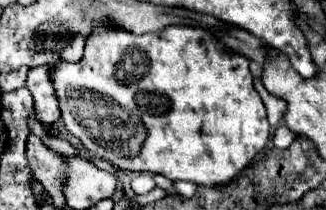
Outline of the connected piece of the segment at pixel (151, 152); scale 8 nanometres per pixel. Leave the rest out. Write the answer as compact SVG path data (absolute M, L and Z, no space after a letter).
M101 23L95 27L93 35L87 39L85 45L85 55L81 61L77 63L65 63L59 61L53 65L53 87L61 105L61 119L67 127L69 133L73 133L77 139L81 139L81 143L85 145L85 149L101 159L107 159L111 165L125 169L125 171L151 171L151 173L159 173L165 175L171 181L191 181L195 185L205 185L205 187L227 187L231 183L231 179L243 171L253 157L263 151L263 147L269 141L269 121L267 121L267 113L263 107L263 101L259 97L259 93L253 87L253 75L249 73L249 61L247 57L227 49L225 45L219 45L219 41L205 29L199 27L167 27L167 31L163 31L163 35L129 35L123 29L115 29L111 31L109 25L101 27Z

